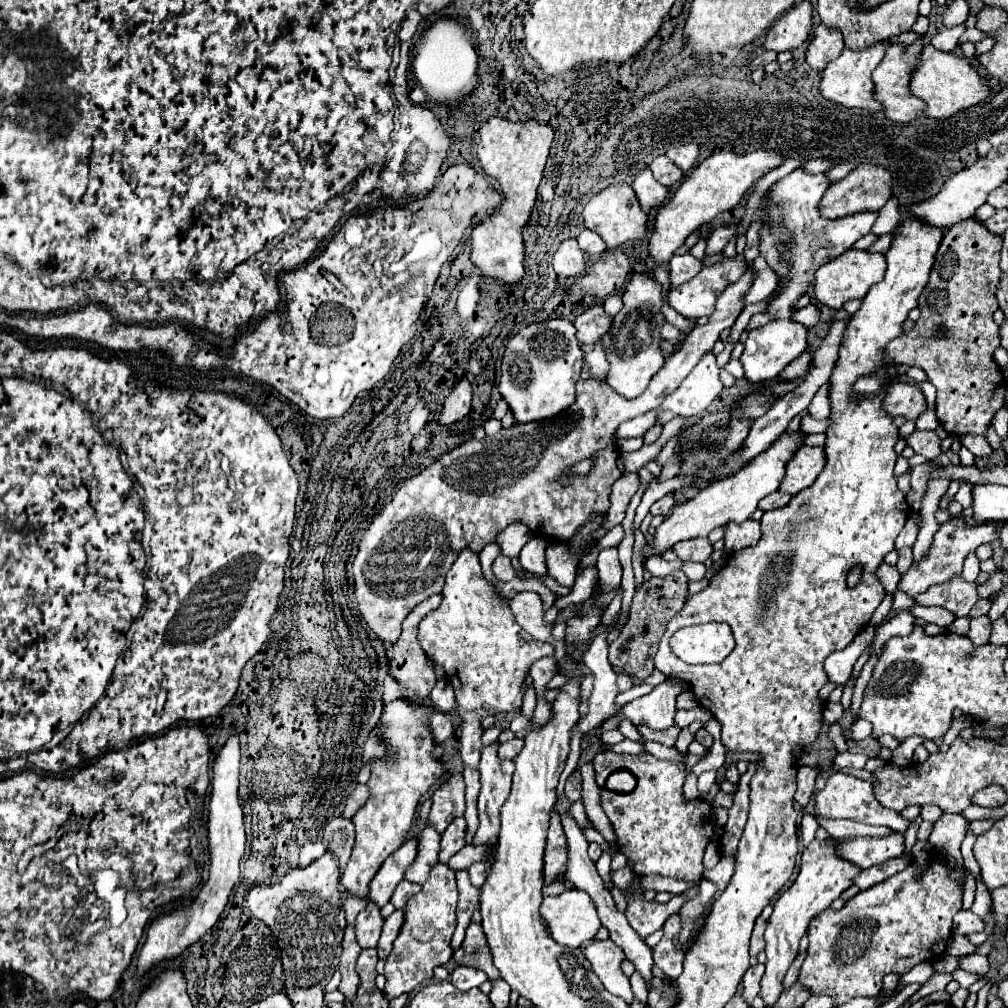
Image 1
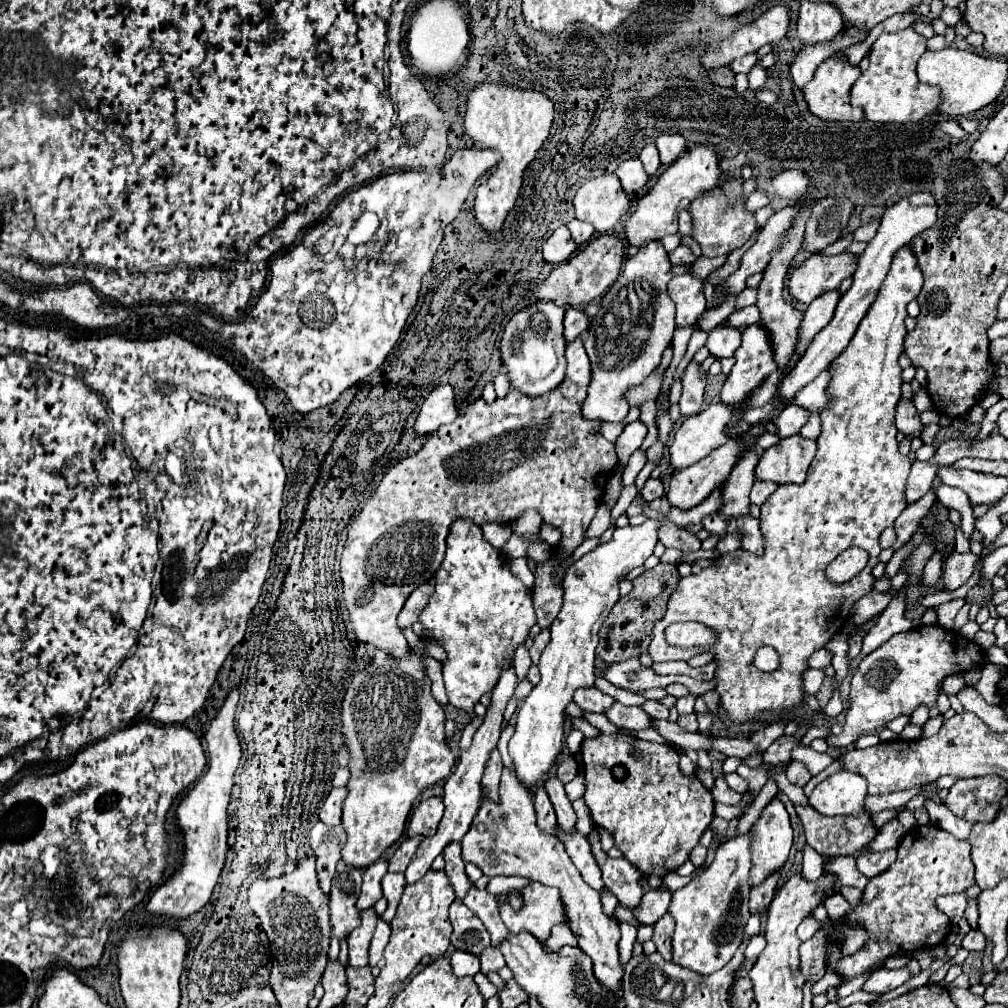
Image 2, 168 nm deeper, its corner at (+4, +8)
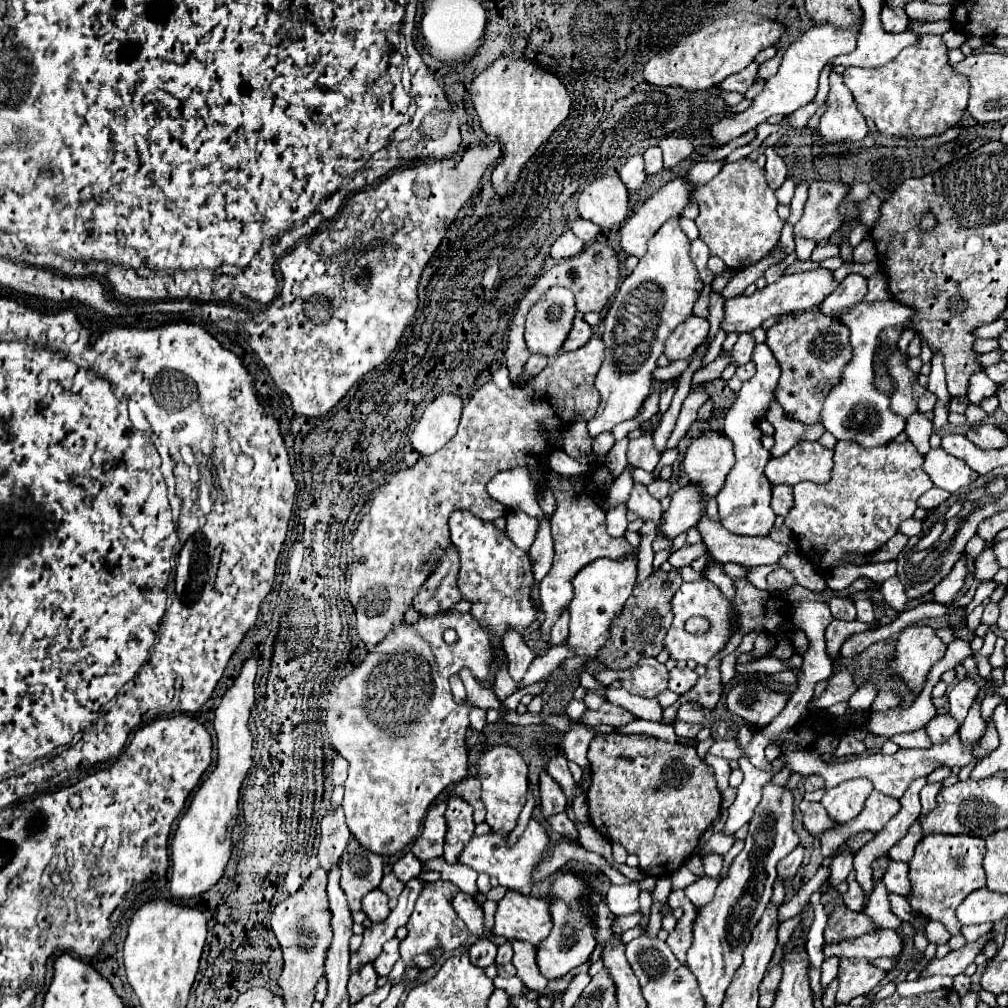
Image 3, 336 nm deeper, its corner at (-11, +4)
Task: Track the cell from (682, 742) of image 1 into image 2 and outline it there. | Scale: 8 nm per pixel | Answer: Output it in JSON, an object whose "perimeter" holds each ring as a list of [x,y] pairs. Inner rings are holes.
{"perimeter":[[[689,694],[685,697],[678,699],[676,703],[676,708],[678,713],[681,714],[691,714],[694,712],[696,696],[694,694]]]}

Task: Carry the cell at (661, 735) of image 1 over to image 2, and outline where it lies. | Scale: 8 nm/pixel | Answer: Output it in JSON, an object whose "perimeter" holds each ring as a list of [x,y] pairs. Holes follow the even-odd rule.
{"perimeter":[[[615,703],[605,715],[609,721],[613,721],[617,727],[623,729],[631,729],[631,731],[653,729],[653,719],[641,707],[625,707],[621,703]]]}

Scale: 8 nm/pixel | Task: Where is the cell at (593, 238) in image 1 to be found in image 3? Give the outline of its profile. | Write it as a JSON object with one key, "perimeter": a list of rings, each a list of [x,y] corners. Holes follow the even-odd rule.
{"perimeter":[[[574,219],[572,225],[570,225],[570,229],[572,229],[574,235],[580,237],[584,243],[596,241],[596,237],[598,237],[598,233],[600,233],[600,227],[598,227],[598,225],[594,225],[594,223],[590,223],[590,221],[584,221],[584,219]]]}

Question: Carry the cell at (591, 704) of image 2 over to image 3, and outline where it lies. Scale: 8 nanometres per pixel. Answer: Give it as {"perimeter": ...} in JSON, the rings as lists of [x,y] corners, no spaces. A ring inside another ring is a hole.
{"perimeter":[[[584,671],[584,673],[578,673],[578,681],[582,683],[582,687],[586,687],[586,689],[598,689],[602,695],[604,695],[604,687],[588,673],[588,671]]]}

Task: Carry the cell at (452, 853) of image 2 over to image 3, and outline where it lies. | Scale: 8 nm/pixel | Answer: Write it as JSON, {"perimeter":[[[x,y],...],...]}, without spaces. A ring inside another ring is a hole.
{"perimeter":[[[458,795],[448,797],[448,837],[444,839],[444,859],[452,865],[456,863],[458,853],[474,835],[474,821],[472,821],[472,807]]]}

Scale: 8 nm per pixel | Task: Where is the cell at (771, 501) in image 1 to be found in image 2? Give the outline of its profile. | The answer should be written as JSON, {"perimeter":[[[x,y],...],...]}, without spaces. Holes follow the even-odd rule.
{"perimeter":[[[755,479],[755,485],[751,489],[751,503],[755,505],[763,505],[767,501],[767,497],[777,489],[775,483],[771,481],[761,481],[761,479]]]}

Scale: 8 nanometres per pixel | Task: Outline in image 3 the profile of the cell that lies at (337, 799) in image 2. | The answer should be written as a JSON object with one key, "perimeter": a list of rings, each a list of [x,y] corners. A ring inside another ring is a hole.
{"perimeter":[[[336,807],[334,815],[326,815],[320,821],[320,845],[318,845],[318,865],[326,871],[332,869],[332,865],[340,863],[340,855],[344,847],[348,845],[350,829],[346,825],[346,817],[342,807]]]}

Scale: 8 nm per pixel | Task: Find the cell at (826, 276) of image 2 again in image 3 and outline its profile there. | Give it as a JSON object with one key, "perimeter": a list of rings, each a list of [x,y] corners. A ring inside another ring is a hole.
{"perimeter":[[[816,269],[816,271],[780,277],[776,283],[770,283],[764,289],[758,289],[750,297],[740,295],[740,297],[728,299],[724,305],[724,319],[720,323],[720,329],[726,333],[754,331],[756,327],[760,327],[766,319],[770,319],[774,315],[788,315],[792,311],[808,311],[816,303],[822,303],[828,297],[828,293],[832,293],[836,289],[836,285],[838,283],[834,281],[832,271],[828,271],[828,269]]]}

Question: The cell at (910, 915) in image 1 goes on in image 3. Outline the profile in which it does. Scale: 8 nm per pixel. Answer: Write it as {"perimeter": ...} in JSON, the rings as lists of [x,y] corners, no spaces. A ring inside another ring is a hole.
{"perimeter":[[[928,835],[916,845],[914,859],[910,861],[912,891],[908,895],[910,905],[916,911],[924,911],[924,917],[940,921],[950,935],[958,935],[962,925],[956,917],[956,905],[978,887],[986,887],[986,873],[982,859],[986,843],[972,835]]]}

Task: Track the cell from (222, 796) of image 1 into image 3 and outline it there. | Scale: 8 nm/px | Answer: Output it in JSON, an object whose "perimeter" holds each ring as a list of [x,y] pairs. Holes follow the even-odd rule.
{"perimeter":[[[256,657],[244,661],[240,675],[234,679],[232,687],[224,693],[220,705],[214,711],[214,731],[216,731],[216,767],[208,773],[206,781],[194,793],[190,807],[178,821],[174,841],[172,841],[172,879],[170,891],[178,901],[198,897],[210,887],[214,887],[226,869],[232,853],[230,827],[238,815],[238,799],[242,781],[252,767],[252,735],[248,731],[250,707],[254,703],[254,679],[256,679]]]}

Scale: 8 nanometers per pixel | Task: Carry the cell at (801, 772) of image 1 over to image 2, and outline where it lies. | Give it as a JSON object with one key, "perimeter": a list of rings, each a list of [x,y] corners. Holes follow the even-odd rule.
{"perimeter":[[[791,761],[791,763],[787,765],[785,775],[787,775],[787,779],[789,779],[793,785],[797,785],[797,787],[805,787],[807,781],[811,779],[811,773],[809,773],[807,767],[805,767],[803,763],[799,763],[799,761]]]}

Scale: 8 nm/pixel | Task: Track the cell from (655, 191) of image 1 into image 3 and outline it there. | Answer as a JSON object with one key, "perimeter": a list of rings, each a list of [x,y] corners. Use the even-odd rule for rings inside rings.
{"perimeter":[[[634,155],[630,157],[622,169],[618,171],[622,183],[628,187],[628,191],[636,191],[642,187],[642,183],[646,181],[646,173],[644,173],[644,161],[642,155]]]}

